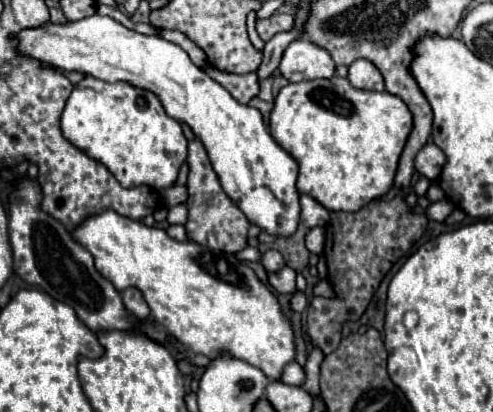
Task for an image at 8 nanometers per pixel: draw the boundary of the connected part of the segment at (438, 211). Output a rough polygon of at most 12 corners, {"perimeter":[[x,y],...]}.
{"perimeter":[[446,200],[430,204],[429,219],[444,222],[450,215],[451,205]]}

